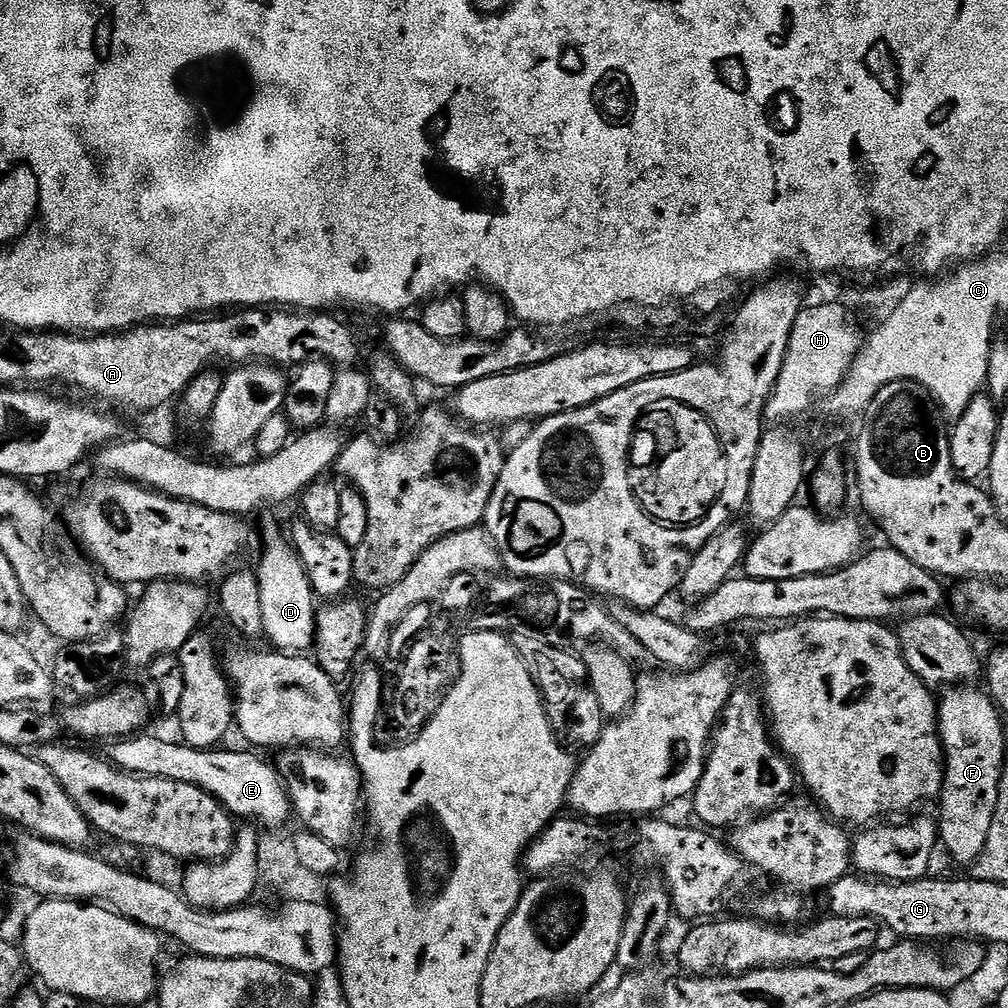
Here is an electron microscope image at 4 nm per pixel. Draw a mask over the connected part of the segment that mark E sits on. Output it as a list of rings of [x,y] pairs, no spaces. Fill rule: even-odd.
[[[142,732],[135,736],[115,741],[109,757],[114,765],[136,775],[168,777],[198,785],[199,788],[215,797],[231,815],[256,818],[268,826],[280,826],[291,818],[293,807],[288,789],[275,765],[262,760],[255,751],[196,749],[183,742],[170,742]]]

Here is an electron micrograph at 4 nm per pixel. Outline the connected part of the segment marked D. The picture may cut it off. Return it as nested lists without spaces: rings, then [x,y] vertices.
[[[272,520],[264,524],[264,553],[260,556],[260,568],[255,569],[255,574],[262,594],[263,635],[268,636],[272,643],[269,645],[289,654],[307,653],[316,642],[318,600],[295,543],[289,537],[287,540]]]

